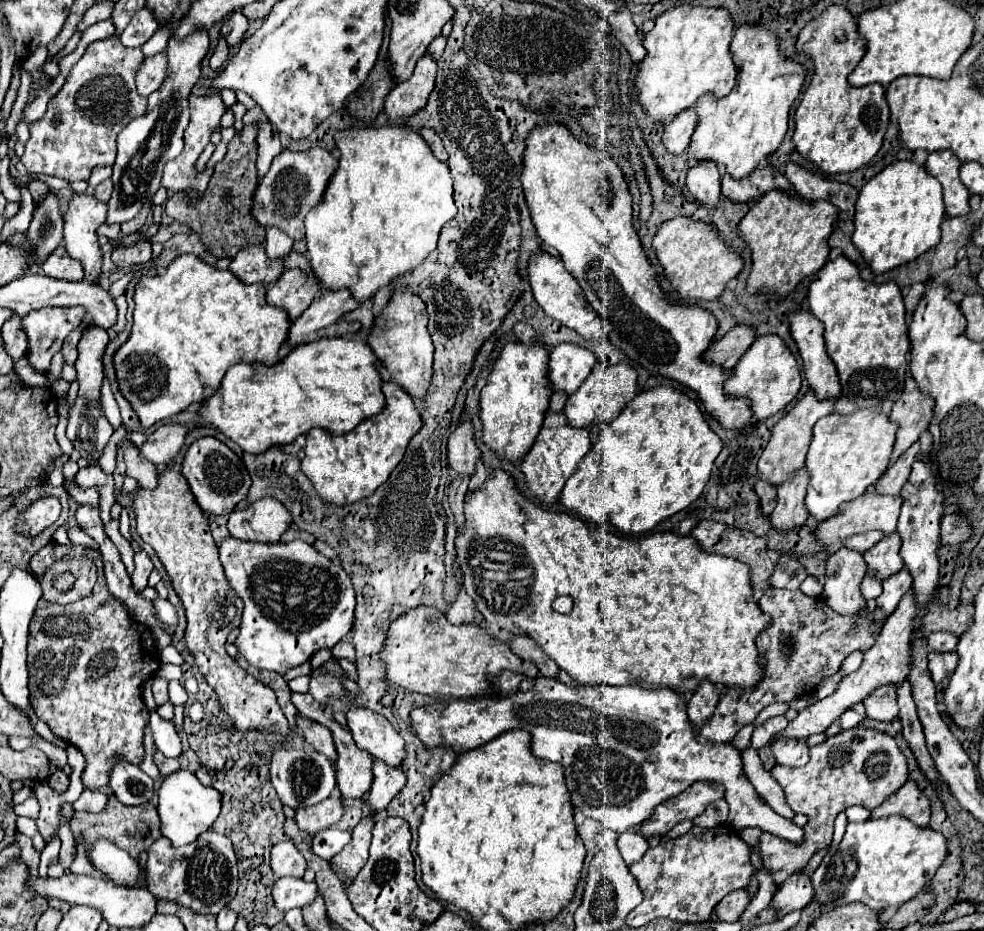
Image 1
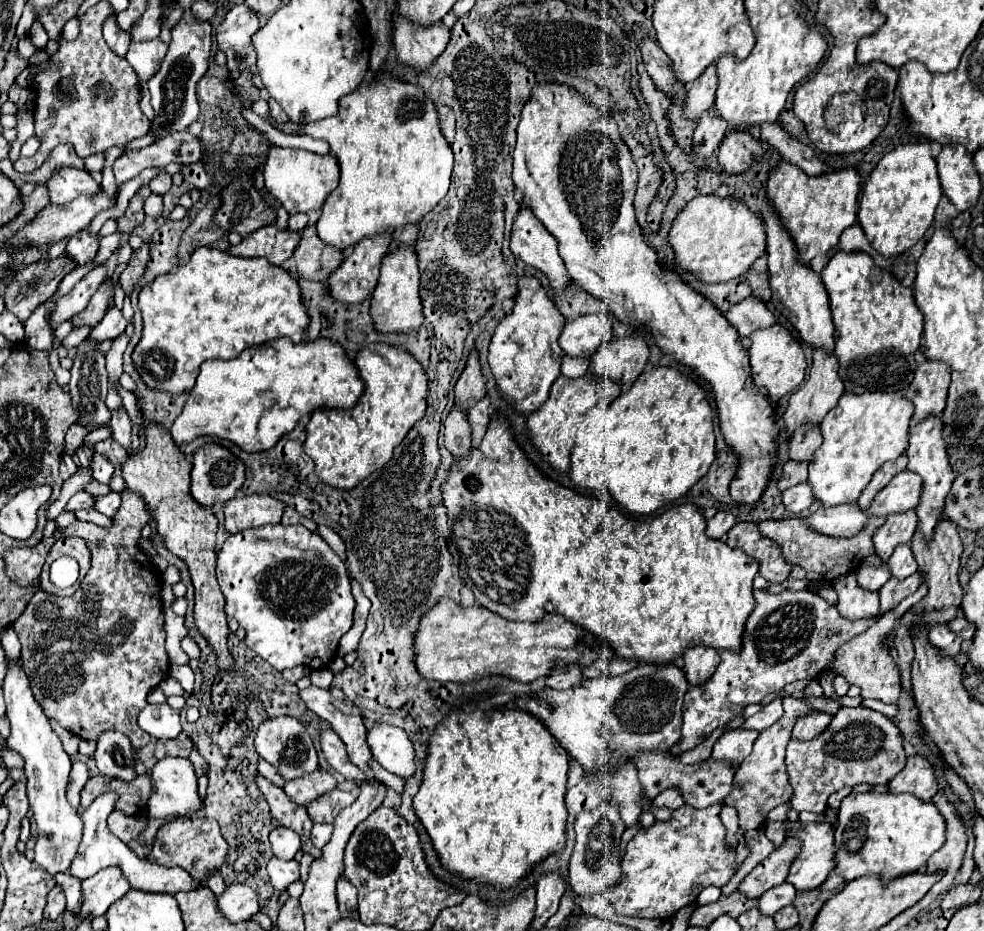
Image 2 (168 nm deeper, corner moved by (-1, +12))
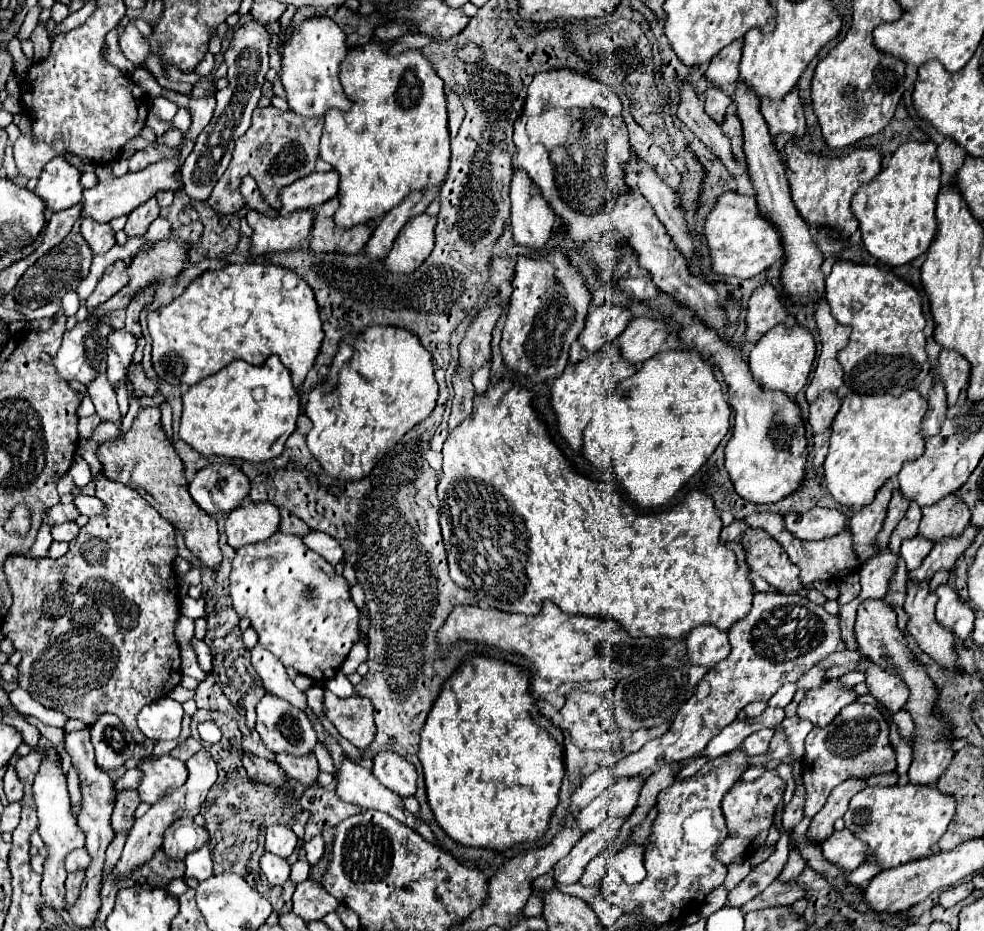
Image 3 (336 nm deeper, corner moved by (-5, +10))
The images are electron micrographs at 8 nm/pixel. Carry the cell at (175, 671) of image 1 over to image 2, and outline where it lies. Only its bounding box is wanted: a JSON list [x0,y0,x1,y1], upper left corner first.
[169,665,193,687]

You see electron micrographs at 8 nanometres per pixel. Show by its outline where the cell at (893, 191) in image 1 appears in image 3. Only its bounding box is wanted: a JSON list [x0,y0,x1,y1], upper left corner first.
[851,141,941,267]

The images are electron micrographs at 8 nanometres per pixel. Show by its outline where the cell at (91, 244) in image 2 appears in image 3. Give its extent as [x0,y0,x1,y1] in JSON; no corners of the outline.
[81,217,115,255]

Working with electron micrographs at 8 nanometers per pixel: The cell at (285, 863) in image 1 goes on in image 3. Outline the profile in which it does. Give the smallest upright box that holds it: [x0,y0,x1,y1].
[265,825,297,859]

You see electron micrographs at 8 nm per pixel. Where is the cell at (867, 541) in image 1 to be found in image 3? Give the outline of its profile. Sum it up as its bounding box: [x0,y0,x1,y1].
[783,509,845,541]

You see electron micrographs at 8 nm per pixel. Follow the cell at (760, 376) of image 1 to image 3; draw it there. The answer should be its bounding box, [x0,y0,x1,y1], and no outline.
[749,325,817,399]

